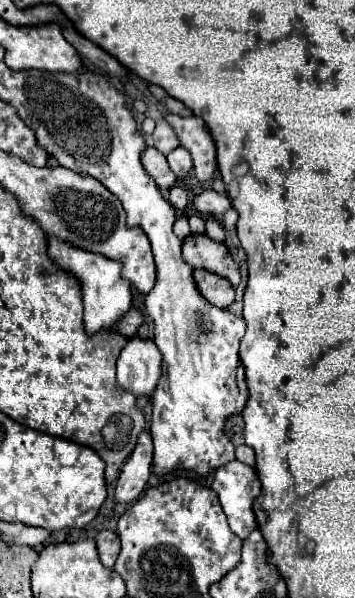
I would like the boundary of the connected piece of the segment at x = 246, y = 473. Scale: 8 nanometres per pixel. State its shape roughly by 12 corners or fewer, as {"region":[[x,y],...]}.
{"region":[[252,467],[216,469],[212,489],[230,529],[246,539],[258,529],[252,503],[262,485]]}

